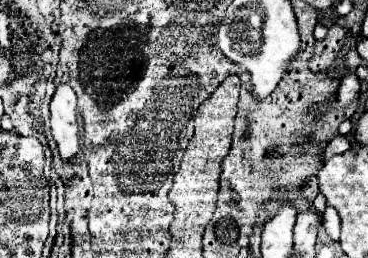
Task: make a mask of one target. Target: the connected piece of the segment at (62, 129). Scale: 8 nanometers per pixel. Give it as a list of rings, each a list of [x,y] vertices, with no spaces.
[[[58,84],[50,100],[50,128],[58,144],[60,158],[68,162],[80,152],[76,124],[76,92],[68,84]]]

